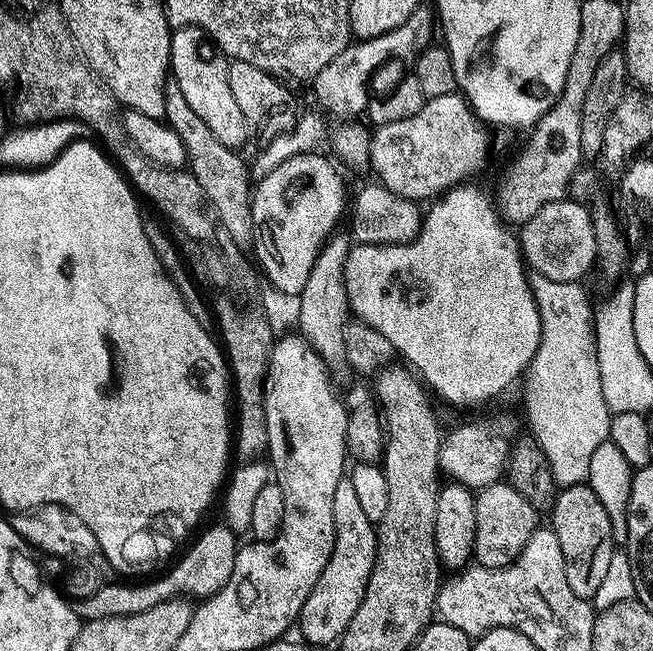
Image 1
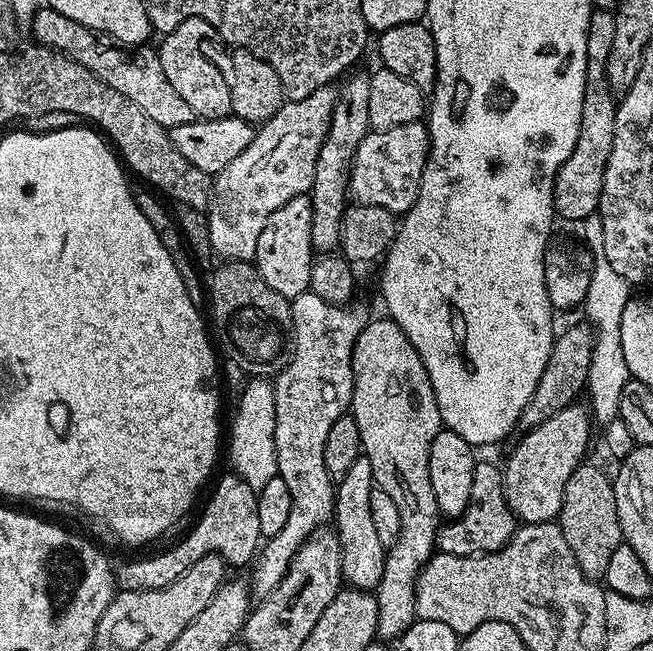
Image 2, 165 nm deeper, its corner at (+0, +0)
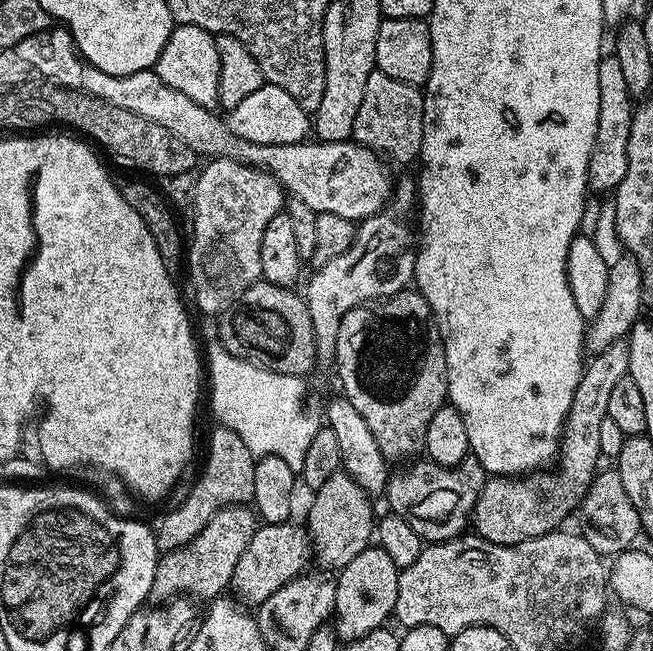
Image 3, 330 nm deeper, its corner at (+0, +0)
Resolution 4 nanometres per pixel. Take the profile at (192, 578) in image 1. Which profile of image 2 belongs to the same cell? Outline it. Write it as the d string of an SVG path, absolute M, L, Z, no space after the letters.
M228 474L222 477L217 482L200 521L173 548L168 548L157 556L144 556L141 560L132 560L121 572L119 569L114 576L117 589L122 592L141 592L170 586L170 582L182 578L182 574L186 574L186 570L190 570L194 562L213 554L221 556L228 566L251 565L262 544L258 530L256 493L240 476Z

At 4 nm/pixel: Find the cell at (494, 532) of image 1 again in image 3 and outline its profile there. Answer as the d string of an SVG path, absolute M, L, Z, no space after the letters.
M471 454L453 468L438 466L427 458L417 459L412 466L409 472L393 471L389 475L386 489L388 504L392 507L389 509L410 522L410 526L414 526L420 539L425 542L457 539L465 531L463 528L469 527L472 511L484 488L484 467Z

